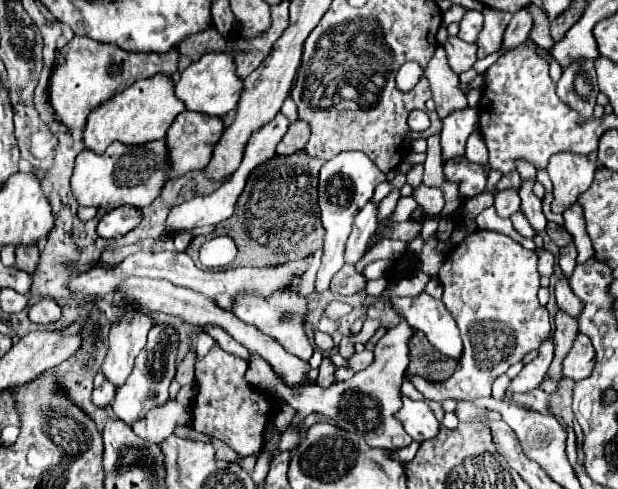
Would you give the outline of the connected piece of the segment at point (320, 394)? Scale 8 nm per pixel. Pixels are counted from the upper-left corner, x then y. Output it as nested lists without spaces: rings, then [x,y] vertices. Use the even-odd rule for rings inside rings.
[[[400,321],[396,327],[388,329],[386,335],[376,343],[374,349],[374,361],[364,371],[356,373],[348,381],[340,381],[330,385],[328,389],[322,389],[314,383],[302,383],[296,387],[290,387],[282,381],[282,375],[274,373],[272,365],[252,353],[250,365],[246,371],[246,381],[254,387],[264,387],[270,393],[276,393],[280,399],[284,399],[288,405],[296,409],[296,417],[292,423],[302,423],[302,419],[310,413],[322,413],[330,417],[340,429],[352,431],[356,429],[358,435],[364,437],[364,441],[370,447],[382,447],[390,451],[398,451],[412,443],[412,437],[402,429],[402,423],[394,417],[394,413],[400,409],[400,385],[404,381],[404,371],[410,363],[410,337],[414,335],[414,329],[406,325],[406,321]]]

